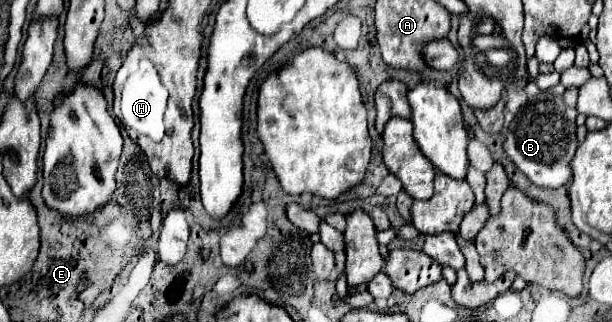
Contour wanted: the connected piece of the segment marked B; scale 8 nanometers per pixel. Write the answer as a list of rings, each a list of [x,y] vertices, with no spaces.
[[[547,90],[539,92],[533,100],[529,100],[503,134],[503,148],[507,156],[535,186],[559,188],[569,184],[571,180],[569,162],[577,150],[575,118],[577,108],[567,106],[561,96],[555,96],[551,90]]]

